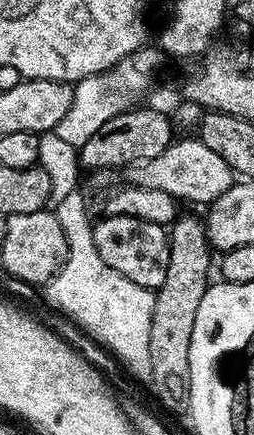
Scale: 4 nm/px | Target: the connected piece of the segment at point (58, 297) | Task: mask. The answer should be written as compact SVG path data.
M83 190L69 193L54 213L66 233L68 260L43 288L45 301L53 307L53 312L71 320L123 366L125 363L130 374L147 380L152 373L150 325L156 300L153 288L134 285L134 281L122 277L122 273L110 269L110 265L98 257L98 249L94 249L93 220L88 219L88 203Z

